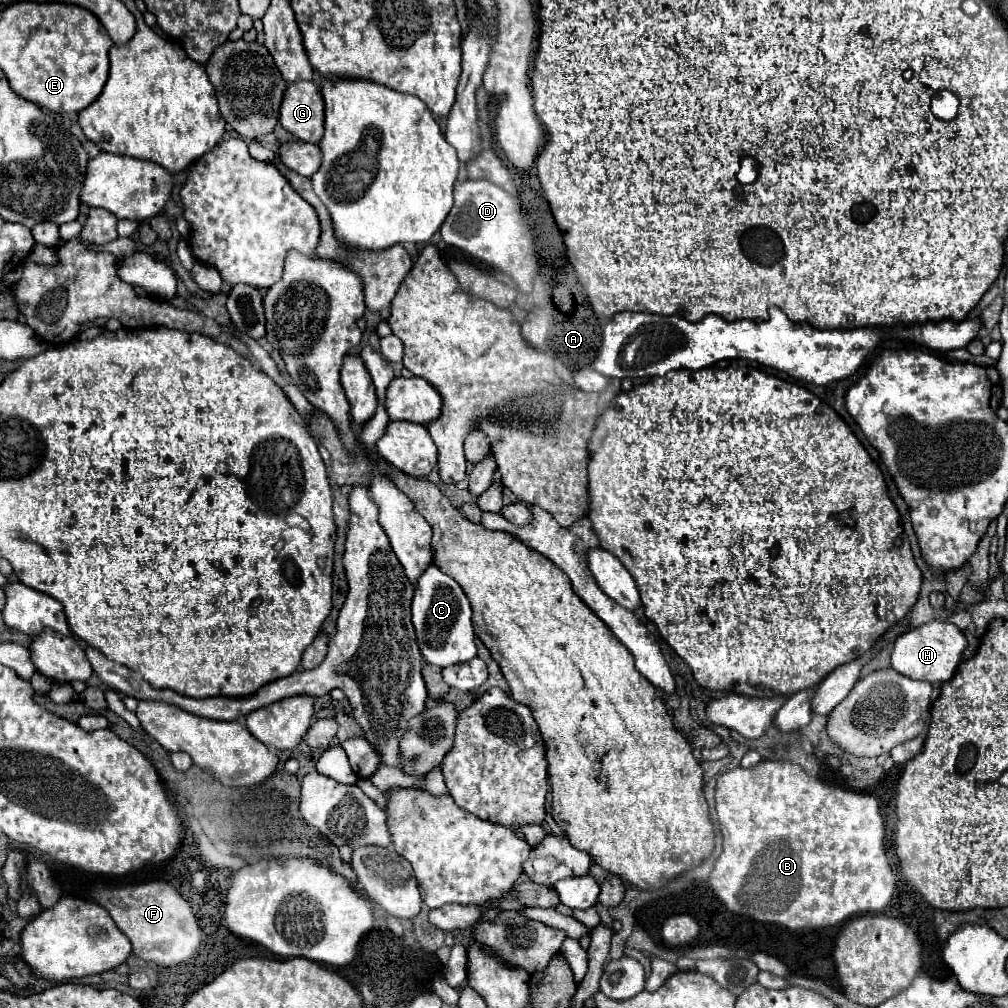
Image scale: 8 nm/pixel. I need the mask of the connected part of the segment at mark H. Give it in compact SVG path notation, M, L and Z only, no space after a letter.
M927 622L919 628L913 628L905 634L901 634L895 640L895 648L891 654L891 666L913 678L913 680L927 680L927 682L949 682L957 670L957 666L963 662L963 652L967 648L965 634L949 622Z

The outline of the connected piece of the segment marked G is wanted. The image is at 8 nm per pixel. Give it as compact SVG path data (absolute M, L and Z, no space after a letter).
M313 80L287 84L279 108L281 126L303 142L317 144L323 134L323 96Z

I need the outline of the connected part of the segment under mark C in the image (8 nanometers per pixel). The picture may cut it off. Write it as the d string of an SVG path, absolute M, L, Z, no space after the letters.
M429 566L425 574L421 574L415 596L413 596L413 626L417 632L417 644L423 654L423 658L429 664L461 664L469 662L477 656L475 646L475 634L473 634L473 622L471 622L471 606L461 590L461 586L447 574L443 574L437 566Z

